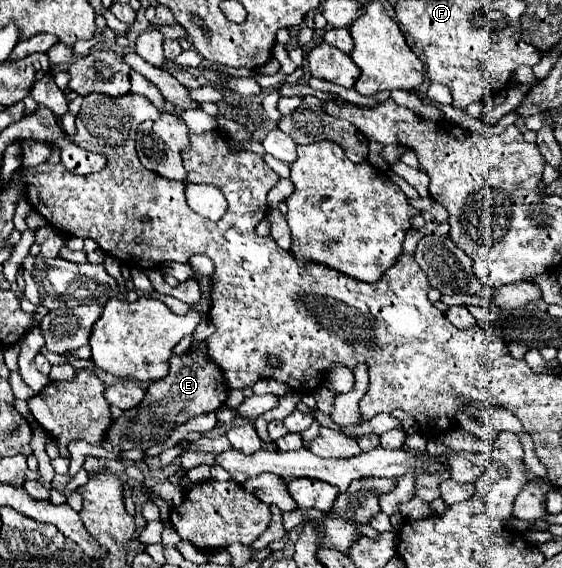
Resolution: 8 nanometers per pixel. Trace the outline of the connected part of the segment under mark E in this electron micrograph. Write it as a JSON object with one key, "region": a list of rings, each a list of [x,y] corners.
{"region":[[[188,351],[187,354],[173,354],[170,359],[170,369],[167,378],[155,380],[147,388],[147,396],[143,402],[131,410],[125,410],[119,418],[111,418],[111,426],[107,428],[103,446],[109,442],[111,446],[119,446],[121,450],[147,450],[153,444],[167,440],[173,430],[187,420],[215,412],[223,406],[227,396],[227,384],[219,366],[209,355]]]}

